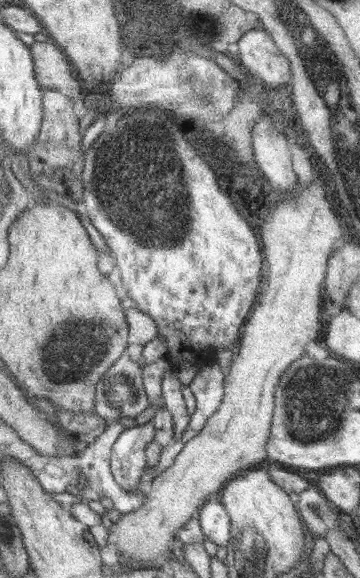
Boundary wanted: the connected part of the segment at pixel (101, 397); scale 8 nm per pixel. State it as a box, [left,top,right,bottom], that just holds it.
[96,355,150,421]

